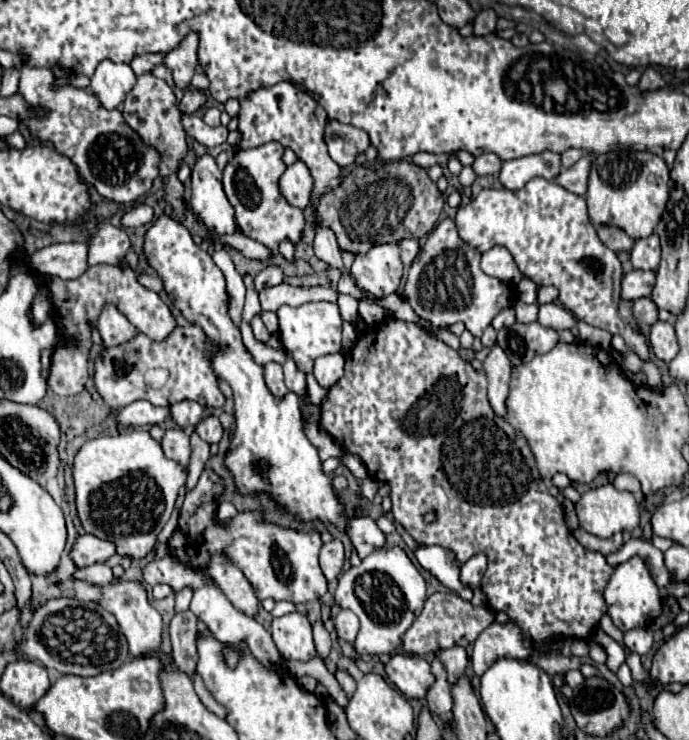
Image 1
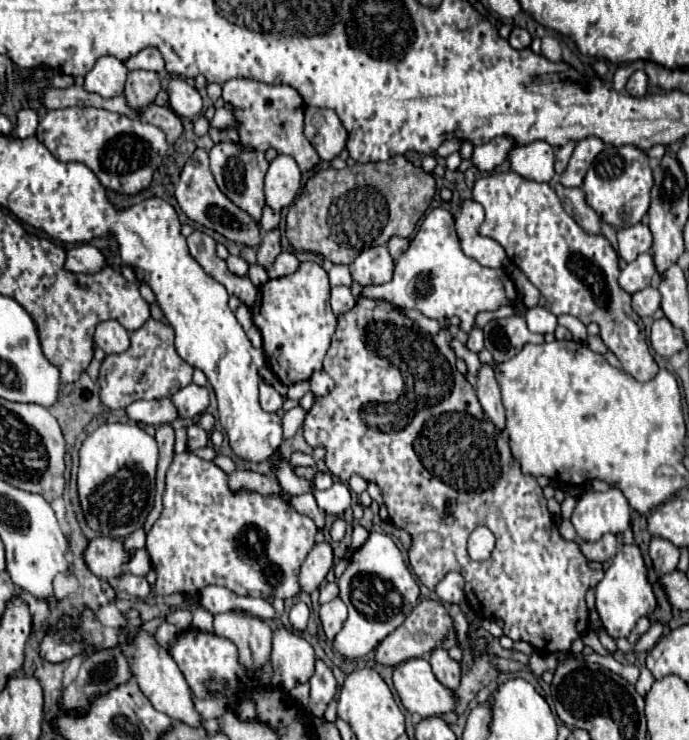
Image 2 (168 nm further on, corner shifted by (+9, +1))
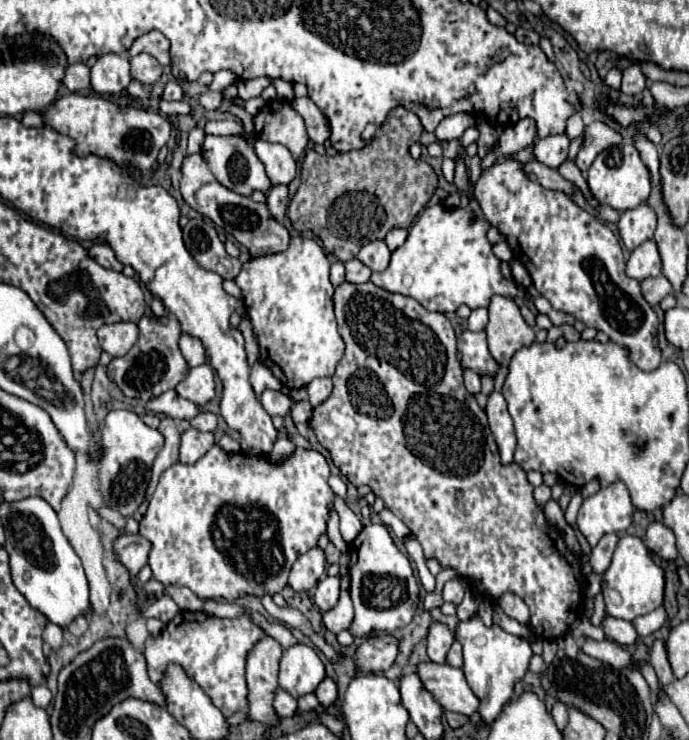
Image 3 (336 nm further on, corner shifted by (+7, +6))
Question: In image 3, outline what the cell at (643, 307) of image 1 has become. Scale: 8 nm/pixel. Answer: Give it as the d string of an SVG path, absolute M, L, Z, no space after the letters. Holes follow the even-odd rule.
M661 274L661 276L655 276L655 278L647 278L641 282L641 290L643 290L643 296L649 304L659 304L669 292L673 292L673 286L671 282Z

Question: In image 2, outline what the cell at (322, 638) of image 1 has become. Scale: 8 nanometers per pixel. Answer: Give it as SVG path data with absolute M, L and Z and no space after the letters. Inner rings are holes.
M317 659L315 673L309 679L309 683L311 683L311 699L309 699L307 709L315 717L323 717L327 705L331 703L331 699L335 697L335 691L337 691L335 675L331 673L331 669L321 659Z

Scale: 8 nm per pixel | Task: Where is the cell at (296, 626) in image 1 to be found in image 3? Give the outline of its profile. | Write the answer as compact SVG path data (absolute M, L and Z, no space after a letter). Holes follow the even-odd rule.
M295 644L283 652L279 686L293 698L301 698L317 690L325 678L325 666L317 652L305 644Z

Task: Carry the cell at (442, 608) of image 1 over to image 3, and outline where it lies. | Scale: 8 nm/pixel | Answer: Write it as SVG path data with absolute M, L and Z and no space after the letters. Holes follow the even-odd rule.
M387 634L361 638L355 650L355 666L361 674L377 674L391 668L397 656L397 640Z

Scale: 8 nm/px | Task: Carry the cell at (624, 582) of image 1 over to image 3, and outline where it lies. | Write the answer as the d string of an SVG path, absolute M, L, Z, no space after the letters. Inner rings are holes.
M623 534L619 538L613 554L613 562L609 570L603 574L603 578L605 578L603 596L607 604L607 614L611 614L613 618L633 620L663 604L663 586L665 586L663 568L653 562L651 552L647 550L647 546L639 536Z

